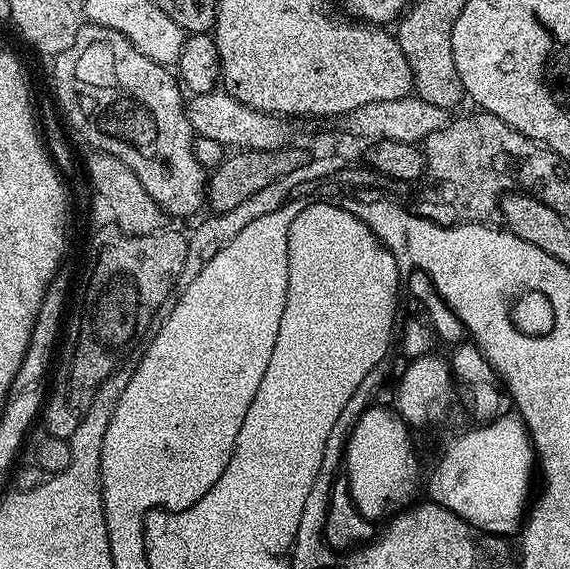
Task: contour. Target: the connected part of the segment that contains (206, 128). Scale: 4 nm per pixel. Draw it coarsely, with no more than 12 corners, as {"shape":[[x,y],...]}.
{"shape":[[221,88],[191,95],[195,135],[227,148],[278,150],[283,117],[248,108]]}

